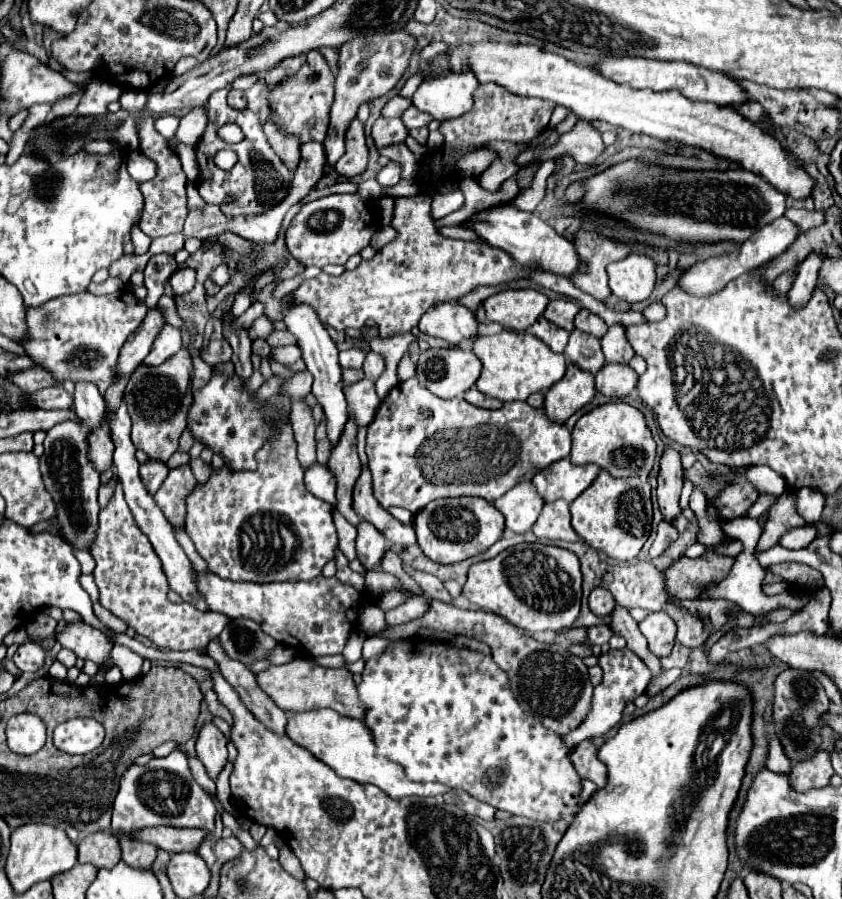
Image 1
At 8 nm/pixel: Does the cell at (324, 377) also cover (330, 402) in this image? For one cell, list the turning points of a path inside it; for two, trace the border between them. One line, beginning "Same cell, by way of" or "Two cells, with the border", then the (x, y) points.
Same cell, by way of (327, 390)

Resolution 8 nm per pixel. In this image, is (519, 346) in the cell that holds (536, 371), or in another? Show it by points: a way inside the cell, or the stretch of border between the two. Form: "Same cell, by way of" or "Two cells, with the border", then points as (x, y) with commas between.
Same cell, by way of (518, 364)

